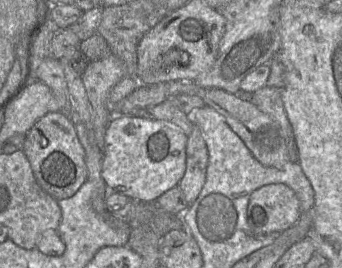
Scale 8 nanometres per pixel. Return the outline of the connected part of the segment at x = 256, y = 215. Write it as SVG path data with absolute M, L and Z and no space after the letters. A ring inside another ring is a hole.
M267 184L254 190L246 211L247 223L257 234L283 232L300 218L300 202L285 184Z

